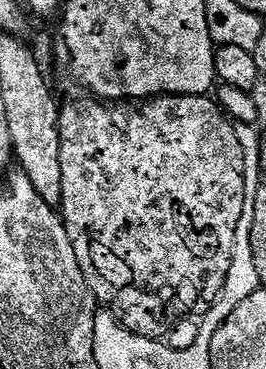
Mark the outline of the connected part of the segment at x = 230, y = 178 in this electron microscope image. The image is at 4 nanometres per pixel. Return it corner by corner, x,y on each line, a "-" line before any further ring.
169,94
157,98
149,98
146,100
124,100
121,102
108,102
106,100
96,100
94,97
84,97
84,102
71,102
62,107
59,111
59,135
61,136
61,172
63,173
63,200
61,203
61,213
63,223
67,226
69,236
73,240
73,252
77,252
77,260
81,264
81,268
85,272
85,280
93,288
96,298
106,309
118,318
119,323
126,329
132,330
135,334
140,334
146,338
163,340
168,337
171,330
174,329
183,319
190,319
198,310
206,311
216,303
219,298
223,285
225,284
225,275
227,273
227,265
229,257
235,257
233,242
237,233
237,222
241,220
240,211
243,210
243,189
249,181
249,167
245,162
245,152
242,150
241,140
238,139
236,123
228,118
223,107
219,105
214,97
204,96
202,94

